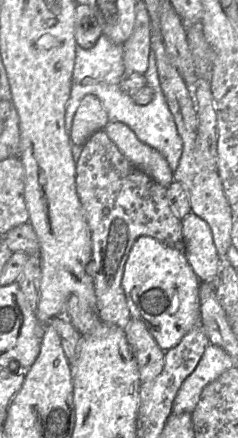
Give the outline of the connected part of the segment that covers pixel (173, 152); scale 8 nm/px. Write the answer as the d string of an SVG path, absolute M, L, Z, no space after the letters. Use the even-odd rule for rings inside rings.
M102 35L90 49L84 49L76 43L75 56L70 97L65 110L66 131L70 133L74 115L83 97L93 94L104 106L109 121L126 124L141 142L159 151L167 160L171 170L175 171L182 155L183 142L160 85L154 52L151 50L149 53L148 68L144 73L147 84L153 90L153 99L146 105L136 104L132 97L120 88L120 83L127 73L123 62L123 45Z

